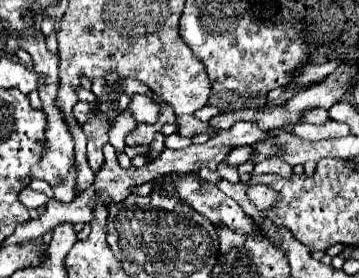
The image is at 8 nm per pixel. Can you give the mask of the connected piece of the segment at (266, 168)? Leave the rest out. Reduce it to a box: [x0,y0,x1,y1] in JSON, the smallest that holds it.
[253,156,293,178]

